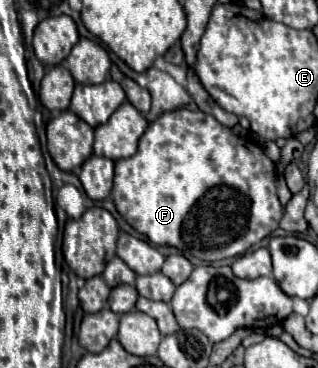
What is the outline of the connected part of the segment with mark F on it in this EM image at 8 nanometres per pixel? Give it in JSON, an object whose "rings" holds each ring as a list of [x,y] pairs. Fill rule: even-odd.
{"rings":[[[176,109],[176,111],[168,111],[164,115],[160,115],[154,123],[148,125],[146,133],[140,137],[138,143],[138,153],[128,157],[128,159],[118,159],[116,167],[114,167],[114,189],[112,189],[112,199],[114,205],[118,209],[118,213],[144,237],[148,237],[150,243],[154,245],[172,245],[178,251],[182,251],[186,257],[196,257],[200,261],[220,261],[220,259],[228,259],[228,257],[238,257],[244,255],[250,247],[254,247],[256,243],[260,243],[264,237],[268,237],[274,229],[278,229],[278,223],[282,219],[284,207],[280,205],[278,197],[276,197],[276,167],[274,163],[264,155],[262,147],[256,145],[256,159],[254,159],[254,151],[250,149],[248,141],[244,137],[236,137],[228,127],[224,127],[222,123],[218,123],[212,115],[202,113],[202,111],[190,111],[190,109]]]}

